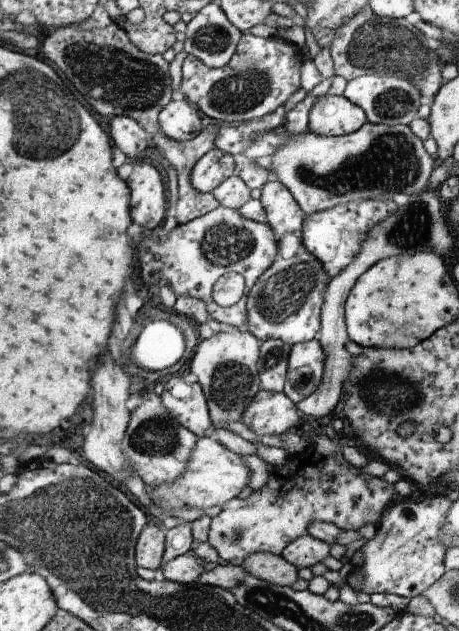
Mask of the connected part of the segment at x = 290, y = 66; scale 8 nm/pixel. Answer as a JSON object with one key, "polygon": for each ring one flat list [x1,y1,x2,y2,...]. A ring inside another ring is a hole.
{"polygon":[[242,33,236,51,225,66,212,69,193,55,186,55,179,91,211,118,223,122,250,121,273,113,299,90,302,64,297,45,293,46,279,36,265,40,251,33],[243,58,255,60,255,69,242,69]]}

